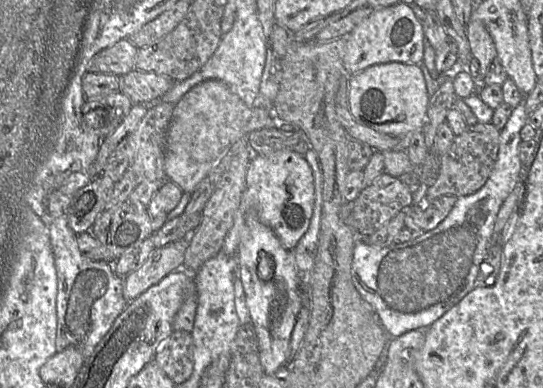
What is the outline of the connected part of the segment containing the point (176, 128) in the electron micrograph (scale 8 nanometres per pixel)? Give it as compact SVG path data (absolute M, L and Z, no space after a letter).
M220 80L192 87L176 104L166 133L165 174L183 192L193 191L231 146L255 130L280 129L280 118L270 109L249 107Z

